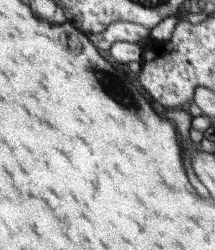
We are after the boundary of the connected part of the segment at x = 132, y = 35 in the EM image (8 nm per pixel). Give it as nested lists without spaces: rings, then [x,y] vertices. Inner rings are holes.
[[[115,21],[102,33],[91,33],[87,37],[98,49],[110,49],[117,41],[138,43],[141,39],[149,38],[150,29],[130,21]]]

